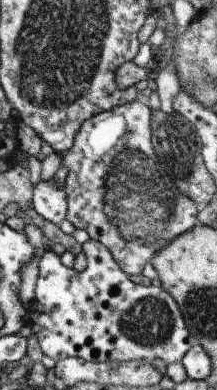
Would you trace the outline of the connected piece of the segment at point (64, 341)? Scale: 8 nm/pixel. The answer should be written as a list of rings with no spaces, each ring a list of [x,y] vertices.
[[[92,238],[81,245],[81,251],[86,257],[86,267],[80,272],[62,265],[59,255],[48,247],[39,259],[34,298],[26,306],[26,324],[36,335],[43,355],[55,362],[67,357],[80,357],[90,362],[120,363],[140,359],[148,362],[162,359],[166,364],[179,362],[195,340],[168,292],[152,284],[144,286],[131,282],[112,259],[112,253]]]

